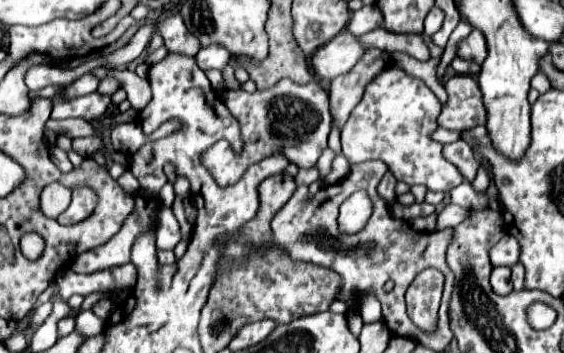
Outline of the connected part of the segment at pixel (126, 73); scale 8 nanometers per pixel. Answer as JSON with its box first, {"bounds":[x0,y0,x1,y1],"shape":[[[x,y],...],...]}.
{"bounds":[108,69,152,112],"shape":[[[109,69],[108,76],[113,76],[121,82],[121,86],[127,94],[127,99],[135,112],[139,112],[151,100],[152,93],[149,81],[145,78],[139,78],[136,72],[128,69],[122,71]]]}

